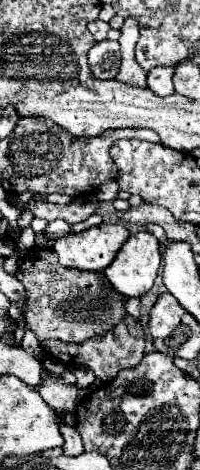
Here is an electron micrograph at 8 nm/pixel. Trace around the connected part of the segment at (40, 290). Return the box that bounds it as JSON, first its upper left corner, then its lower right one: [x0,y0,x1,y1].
[17,247,125,341]

